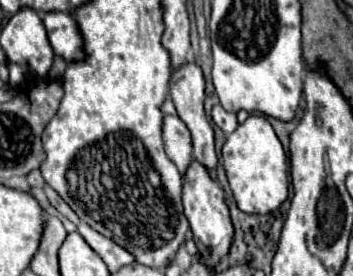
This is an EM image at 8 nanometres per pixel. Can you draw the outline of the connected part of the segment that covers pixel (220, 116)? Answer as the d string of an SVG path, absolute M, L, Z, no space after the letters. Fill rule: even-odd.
M221 104L213 106L211 118L213 118L213 122L215 122L225 134L231 134L231 132L237 128L237 116L231 114L231 112L227 112L227 110L223 110Z

